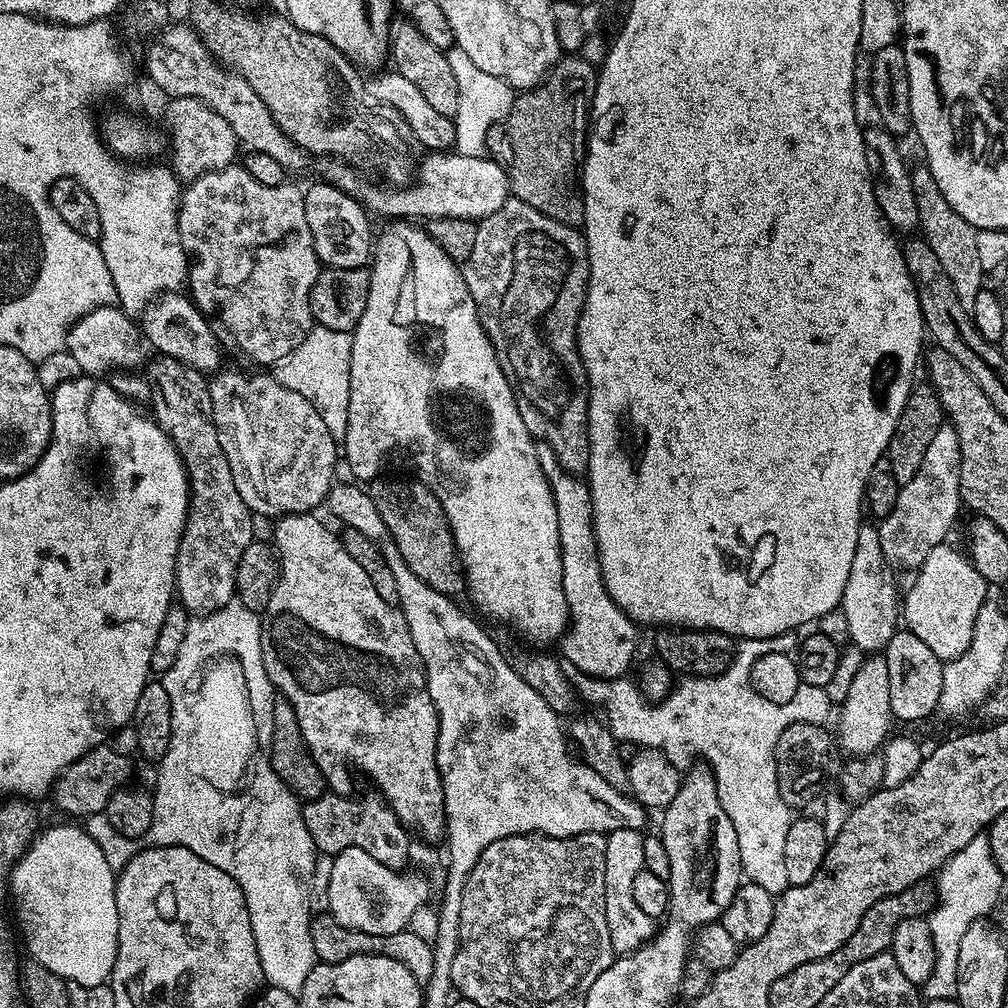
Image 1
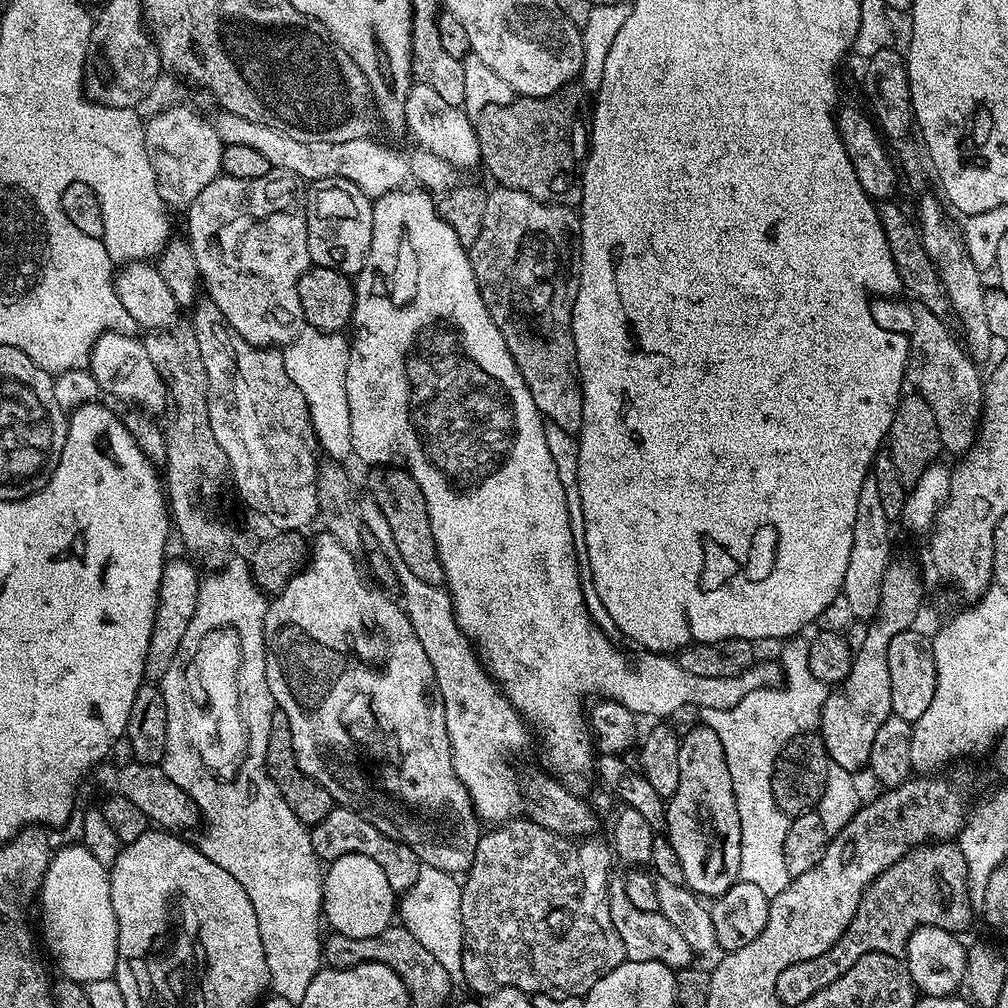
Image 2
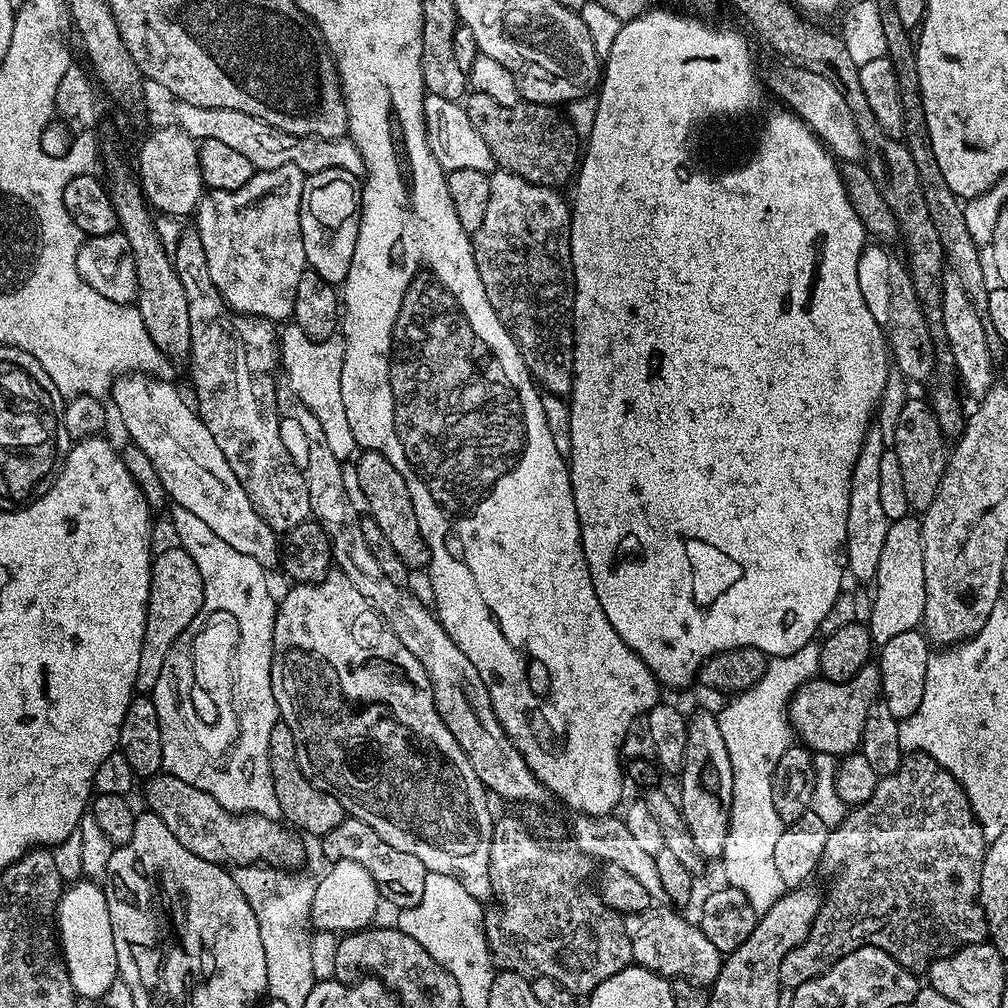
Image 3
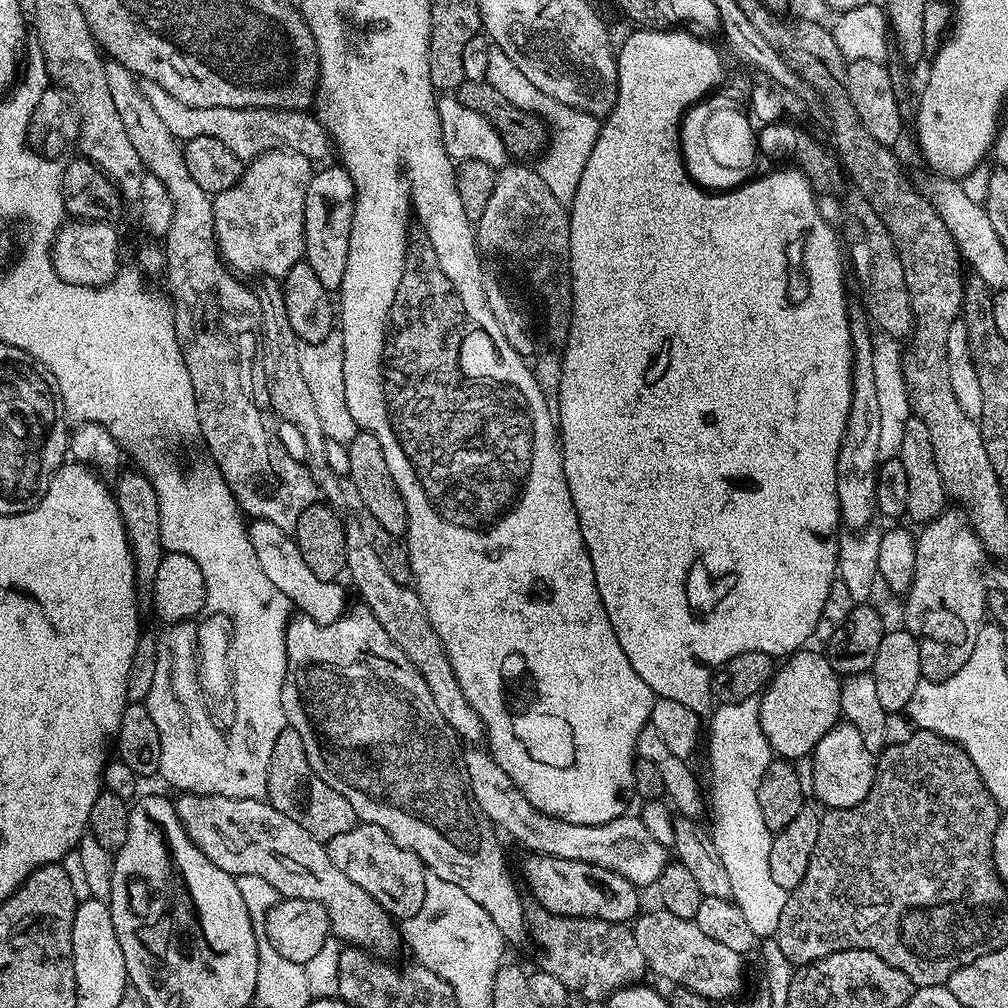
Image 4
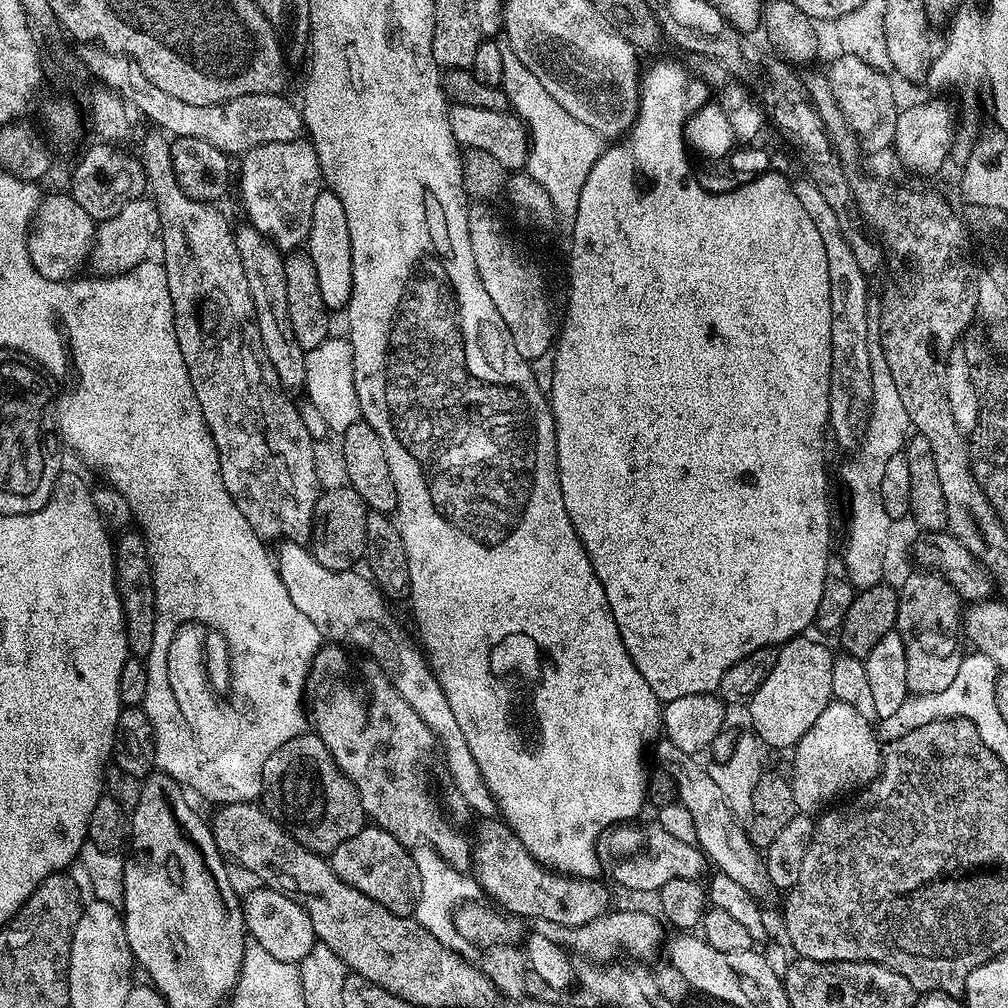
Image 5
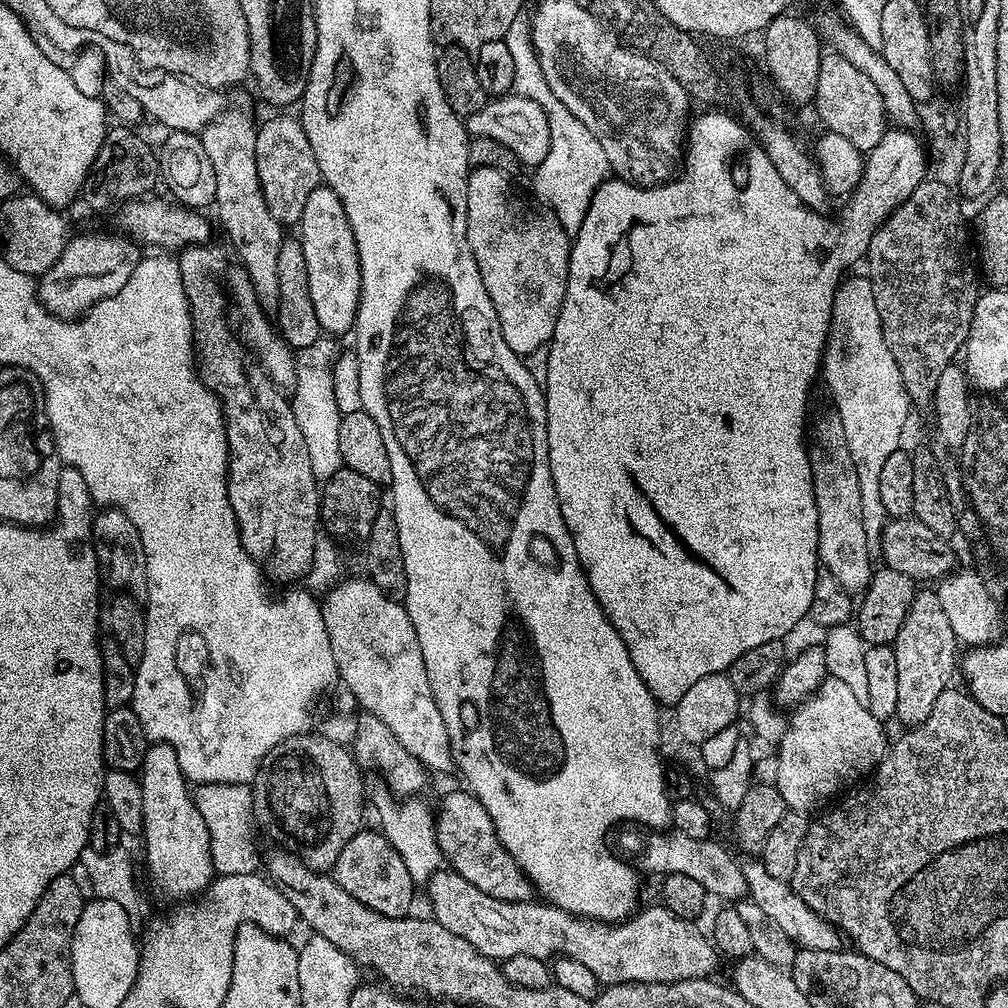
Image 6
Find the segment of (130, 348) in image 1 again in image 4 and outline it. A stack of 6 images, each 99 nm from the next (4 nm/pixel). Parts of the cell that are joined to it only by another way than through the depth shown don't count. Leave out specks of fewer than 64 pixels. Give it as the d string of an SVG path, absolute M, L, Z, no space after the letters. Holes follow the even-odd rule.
M253 519L248 524L248 537L250 546L254 546L254 554L258 554L258 566L262 566L266 578L270 578L270 582L286 594L289 605L296 607L297 604L303 615L319 624L329 624L344 615L350 601L344 593L343 583L315 576L310 566L306 566L295 539L285 529L274 526L274 522Z

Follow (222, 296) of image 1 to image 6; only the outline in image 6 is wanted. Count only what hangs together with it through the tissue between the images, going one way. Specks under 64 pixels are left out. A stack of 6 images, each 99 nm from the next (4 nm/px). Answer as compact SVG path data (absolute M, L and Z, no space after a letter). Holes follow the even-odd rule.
M295 115L276 116L257 127L256 161L258 178L264 191L266 206L270 206L270 214L274 214L281 226L299 225L306 201L315 188L321 187L322 181L318 158L314 158L310 138L306 138L306 130Z

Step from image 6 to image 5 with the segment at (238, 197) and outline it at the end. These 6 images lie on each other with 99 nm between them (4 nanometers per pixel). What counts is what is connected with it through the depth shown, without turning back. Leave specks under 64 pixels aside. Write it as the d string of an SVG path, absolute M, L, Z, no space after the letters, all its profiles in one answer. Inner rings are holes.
M251 226L237 227L234 235L238 246L238 258L242 258L242 270L246 273L246 282L250 286L250 298L254 298L256 325L262 338L262 346L266 350L266 358L270 366L274 366L274 374L278 376L280 387L285 390L303 389L306 378L305 348L298 346L298 338L294 338L294 329L290 326L290 318L286 310L286 272L284 256L280 249L272 245L261 232Z

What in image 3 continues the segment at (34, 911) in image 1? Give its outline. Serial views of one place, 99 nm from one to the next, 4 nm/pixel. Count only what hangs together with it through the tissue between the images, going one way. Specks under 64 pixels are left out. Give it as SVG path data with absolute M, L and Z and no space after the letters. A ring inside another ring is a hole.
M80 878L77 884L69 883L56 907L56 926L60 950L64 954L70 982L74 986L77 997L99 1001L106 994L106 990L110 990L110 982L118 979L116 970L118 958L114 954L114 930L110 926L110 906L106 906L103 887L87 878Z

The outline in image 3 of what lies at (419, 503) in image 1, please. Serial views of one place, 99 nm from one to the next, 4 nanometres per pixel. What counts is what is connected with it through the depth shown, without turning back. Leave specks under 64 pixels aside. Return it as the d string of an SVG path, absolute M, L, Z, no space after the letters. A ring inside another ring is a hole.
M361 451L355 466L359 485L369 502L367 515L372 516L374 522L378 522L382 534L386 534L386 542L394 546L398 558L402 558L409 570L427 569L428 547L418 526L418 514L414 514L414 502L410 502L410 490L406 490L406 478L402 478L402 474L398 474L398 470L390 466L390 462L381 452Z

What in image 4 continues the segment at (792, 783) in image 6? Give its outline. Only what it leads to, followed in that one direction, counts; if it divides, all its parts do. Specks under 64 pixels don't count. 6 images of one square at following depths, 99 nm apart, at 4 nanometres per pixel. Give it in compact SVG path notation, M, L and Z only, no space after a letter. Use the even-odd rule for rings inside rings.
M836 723L821 738L810 757L813 762L810 788L811 791L812 788L816 791L816 796L825 804L823 806L825 809L858 806L858 802L868 797L872 785L876 782L878 764L874 754L866 750L866 742L862 742L862 734L858 734L858 730L854 730L854 726L850 723Z

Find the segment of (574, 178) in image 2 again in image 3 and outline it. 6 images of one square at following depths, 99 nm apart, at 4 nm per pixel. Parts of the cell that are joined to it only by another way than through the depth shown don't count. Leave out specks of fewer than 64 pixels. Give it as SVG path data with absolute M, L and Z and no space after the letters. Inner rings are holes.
M474 91L467 93L463 106L474 130L478 130L486 146L490 146L497 169L518 174L526 178L526 182L557 190L563 189L563 184L575 177L582 159L582 140L559 107L527 102L502 106L502 102L494 102L490 94Z

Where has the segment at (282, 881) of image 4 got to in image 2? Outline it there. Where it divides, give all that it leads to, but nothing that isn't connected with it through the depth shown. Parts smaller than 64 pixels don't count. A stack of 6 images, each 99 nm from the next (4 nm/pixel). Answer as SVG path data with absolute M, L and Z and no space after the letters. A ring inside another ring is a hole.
M105 762L95 769L95 776L97 782L105 788L105 793L115 793L130 798L130 802L134 802L134 806L138 806L138 810L142 810L142 814L146 814L146 818L157 829L167 830L173 834L184 834L187 828L201 823L200 811L196 803L189 798L186 790L182 790L182 786L174 786L174 782L170 782L170 778L159 764L133 762L117 767L112 762Z

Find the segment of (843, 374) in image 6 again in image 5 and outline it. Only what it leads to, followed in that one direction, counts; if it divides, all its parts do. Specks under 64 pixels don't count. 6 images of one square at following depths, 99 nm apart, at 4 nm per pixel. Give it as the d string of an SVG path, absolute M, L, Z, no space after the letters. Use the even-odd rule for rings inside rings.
M872 306L868 310L868 325L871 334L870 366L874 378L874 394L872 395L872 413L868 419L868 429L864 439L855 453L856 461L848 472L848 496L850 500L850 514L848 516L848 532L844 548L844 570L846 578L856 589L872 588L881 583L892 536L894 522L886 514L882 503L882 474L886 470L886 462L890 458L901 455L910 435L910 425L906 406L902 406L902 398L894 387L894 378L890 378L890 366L886 366L886 354L882 354L880 345L880 309Z

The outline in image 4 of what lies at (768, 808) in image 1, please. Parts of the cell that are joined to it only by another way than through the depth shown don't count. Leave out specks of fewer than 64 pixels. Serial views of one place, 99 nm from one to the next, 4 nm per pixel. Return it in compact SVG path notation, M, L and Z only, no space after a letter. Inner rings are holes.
M751 696L737 704L720 704L711 713L712 725L706 728L706 744L708 740L708 768L712 771L712 796L710 792L710 810L716 814L716 829L710 835L718 850L718 858L722 858L722 867L730 878L732 894L730 899L742 910L750 930L758 938L775 937L778 922L782 918L782 910L786 910L788 892L770 878L770 846L772 845L773 829L766 826L766 818L762 818L762 806L758 802L758 786L762 786L762 778L772 765L774 751L763 733L759 722L760 701Z

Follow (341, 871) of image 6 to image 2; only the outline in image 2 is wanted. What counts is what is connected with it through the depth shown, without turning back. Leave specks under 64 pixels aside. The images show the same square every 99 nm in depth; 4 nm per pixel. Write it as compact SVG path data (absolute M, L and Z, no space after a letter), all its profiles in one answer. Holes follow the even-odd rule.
M334 806L330 814L322 818L322 822L311 825L310 831L314 854L319 856L321 861L331 862L346 854L366 854L366 858L374 858L374 862L382 866L386 882L390 882L397 894L408 892L410 886L414 886L414 878L418 878L418 870L422 865L414 850L410 850L410 846L406 846L401 840L382 834L378 826L366 822L366 818L362 818L354 810Z

